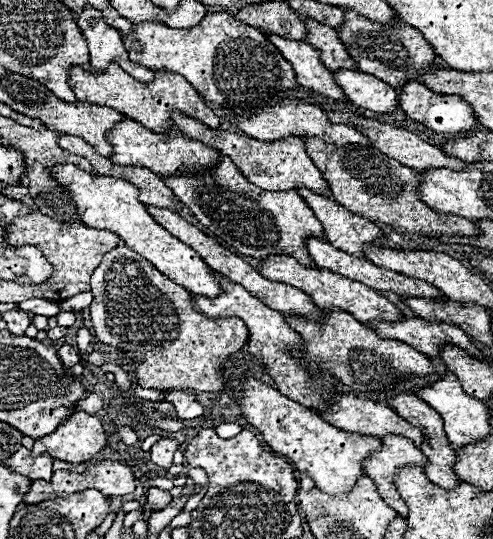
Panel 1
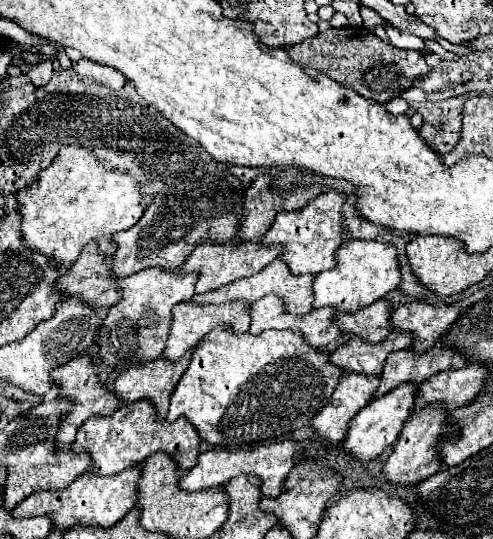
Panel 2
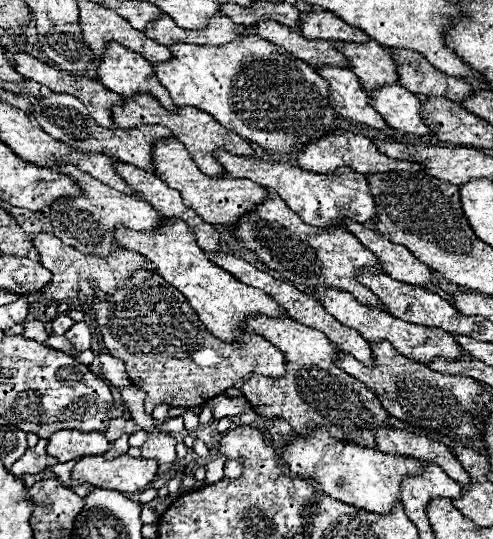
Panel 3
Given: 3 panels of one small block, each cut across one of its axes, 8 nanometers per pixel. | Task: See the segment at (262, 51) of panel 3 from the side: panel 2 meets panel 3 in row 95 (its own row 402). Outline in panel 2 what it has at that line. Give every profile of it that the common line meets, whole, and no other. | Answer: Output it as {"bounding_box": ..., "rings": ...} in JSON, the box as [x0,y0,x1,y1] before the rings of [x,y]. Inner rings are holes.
{"bounding_box":[166,328,342,450],"rings":[[[216,328],[214,332],[210,332],[208,336],[204,336],[204,340],[200,340],[200,344],[192,350],[192,358],[190,358],[190,364],[184,372],[184,376],[178,380],[174,392],[172,392],[172,398],[170,398],[170,410],[168,410],[168,416],[166,420],[168,422],[176,422],[178,418],[186,418],[190,424],[194,424],[198,436],[210,444],[210,446],[220,446],[220,448],[228,448],[228,450],[244,450],[244,448],[258,448],[258,446],[264,446],[264,444],[272,444],[276,440],[282,440],[282,438],[288,438],[290,432],[296,432],[300,430],[302,426],[310,424],[310,420],[320,412],[320,408],[324,408],[338,384],[342,376],[342,370],[332,366],[328,362],[328,352],[318,352],[316,348],[308,346],[304,342],[304,338],[298,334],[298,332],[290,332],[290,330],[266,330],[266,332],[260,332],[260,334],[232,334],[230,330],[226,328]]]}

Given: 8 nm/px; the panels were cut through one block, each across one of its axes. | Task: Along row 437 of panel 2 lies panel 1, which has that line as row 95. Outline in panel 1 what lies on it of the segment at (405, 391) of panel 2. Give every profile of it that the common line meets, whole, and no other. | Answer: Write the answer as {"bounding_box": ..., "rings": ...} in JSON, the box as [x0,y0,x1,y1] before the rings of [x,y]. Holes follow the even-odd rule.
{"bounding_box":[334,70,398,114],"rings":[[[336,70],[334,78],[344,90],[346,98],[360,108],[376,114],[390,114],[398,106],[396,90],[372,74],[358,70]]]}

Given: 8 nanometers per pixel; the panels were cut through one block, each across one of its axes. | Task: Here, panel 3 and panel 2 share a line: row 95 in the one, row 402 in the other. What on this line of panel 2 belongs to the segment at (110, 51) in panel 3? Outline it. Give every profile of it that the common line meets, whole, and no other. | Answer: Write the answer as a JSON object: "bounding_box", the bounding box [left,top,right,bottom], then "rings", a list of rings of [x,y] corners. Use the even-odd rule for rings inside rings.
{"bounding_box":[114,354,190,420],"rings":[[[190,354],[178,362],[156,358],[148,364],[132,366],[130,370],[122,372],[114,382],[114,394],[120,400],[120,404],[132,404],[138,400],[152,402],[158,420],[162,420],[166,418],[170,394],[176,386],[176,380],[180,380],[188,362]]]}

